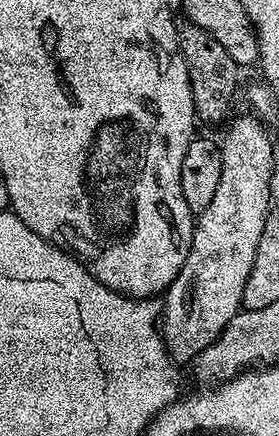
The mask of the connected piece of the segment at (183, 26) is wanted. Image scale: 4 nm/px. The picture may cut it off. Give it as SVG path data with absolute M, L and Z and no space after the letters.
M188 20L177 22L177 43L183 52L183 60L187 64L187 72L191 80L193 93L193 113L205 122L221 122L225 113L233 104L237 94L237 74L239 67L231 60L231 52L211 36L211 32L203 32L199 24Z

